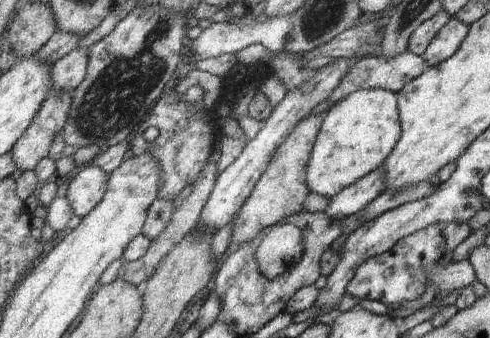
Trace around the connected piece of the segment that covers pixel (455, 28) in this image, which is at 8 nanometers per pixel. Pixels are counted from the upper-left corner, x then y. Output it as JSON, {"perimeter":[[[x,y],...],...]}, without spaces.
{"perimeter":[[[450,17],[420,56],[427,68],[439,65],[451,57],[458,50],[460,43],[463,43],[467,37],[468,29],[468,24]]]}

